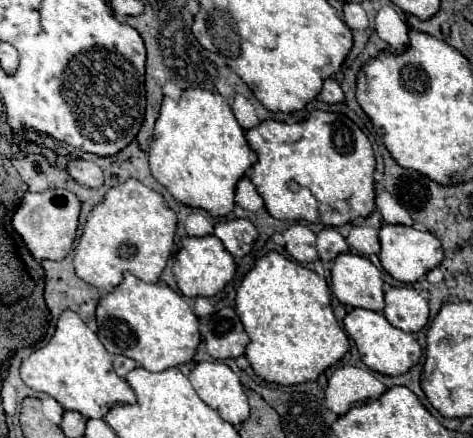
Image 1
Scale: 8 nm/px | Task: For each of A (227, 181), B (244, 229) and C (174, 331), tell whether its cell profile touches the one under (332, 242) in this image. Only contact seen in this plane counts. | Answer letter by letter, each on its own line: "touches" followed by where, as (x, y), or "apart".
A: apart
B: apart
C: apart

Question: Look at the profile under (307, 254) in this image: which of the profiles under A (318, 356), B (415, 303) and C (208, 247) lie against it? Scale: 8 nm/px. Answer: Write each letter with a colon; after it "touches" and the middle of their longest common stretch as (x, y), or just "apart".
A: touches (297, 261)
B: apart
C: apart

